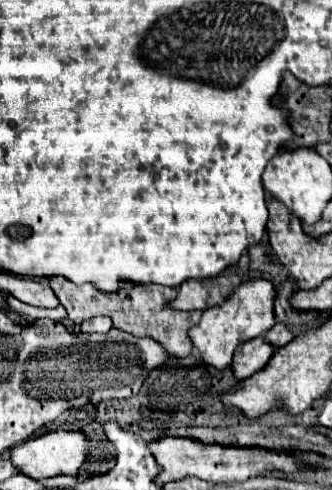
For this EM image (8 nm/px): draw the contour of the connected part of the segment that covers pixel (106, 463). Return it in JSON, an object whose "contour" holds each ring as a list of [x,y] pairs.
{"contour":[[[102,460],[102,462],[86,462],[88,474],[106,474],[106,470],[114,468],[114,460]]]}

